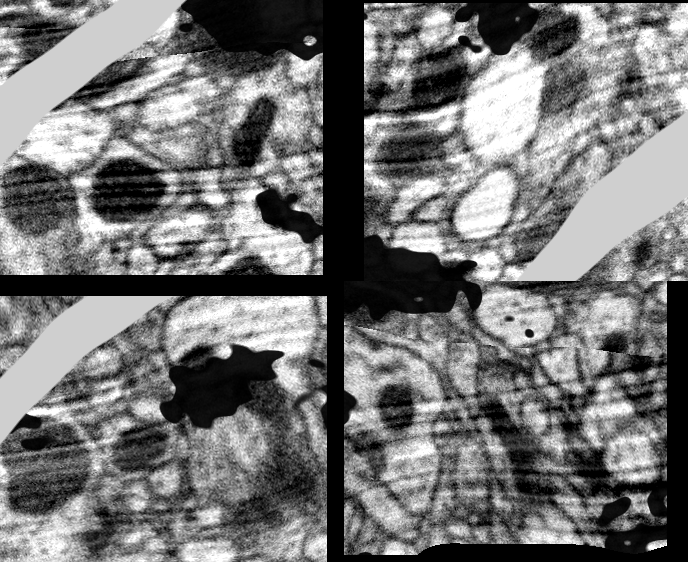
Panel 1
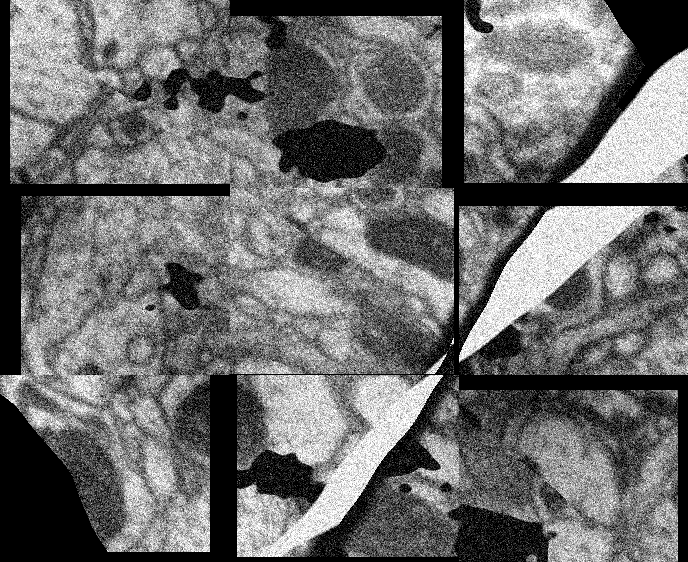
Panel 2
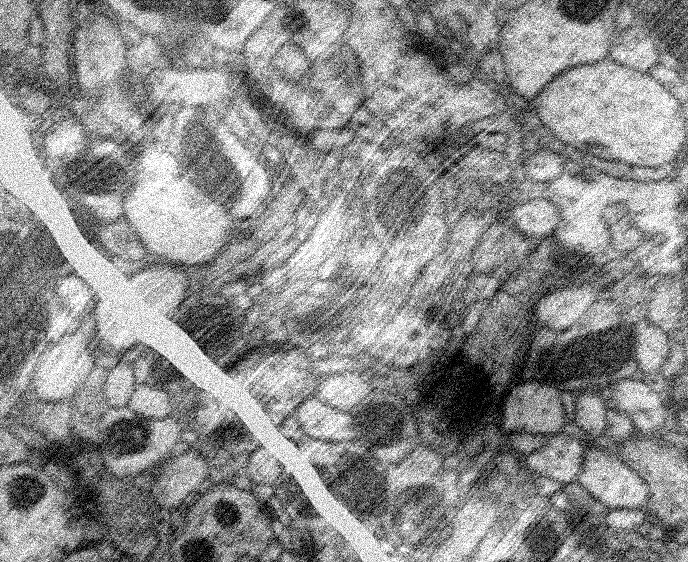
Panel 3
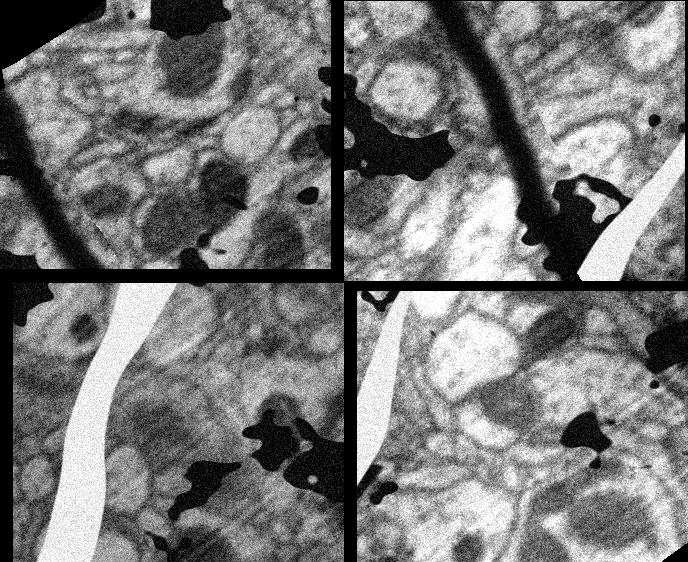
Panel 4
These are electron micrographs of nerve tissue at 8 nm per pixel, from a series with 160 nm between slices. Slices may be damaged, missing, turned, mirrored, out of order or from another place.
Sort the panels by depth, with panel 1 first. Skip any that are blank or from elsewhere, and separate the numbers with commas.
1, 3, 2, 4

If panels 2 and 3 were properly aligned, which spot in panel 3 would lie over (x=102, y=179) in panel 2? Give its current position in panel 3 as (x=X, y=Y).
(x=458, y=106)

